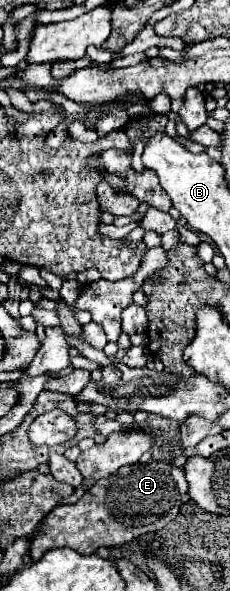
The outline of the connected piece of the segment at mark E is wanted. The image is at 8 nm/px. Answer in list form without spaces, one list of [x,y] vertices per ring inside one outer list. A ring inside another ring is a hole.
[[[150,460],[148,464],[124,466],[106,480],[98,480],[94,488],[76,504],[56,506],[42,522],[34,536],[30,536],[30,556],[40,560],[52,548],[72,548],[78,554],[94,554],[98,548],[114,548],[136,540],[142,534],[162,530],[176,518],[182,496],[188,486],[184,480],[184,468],[174,466],[170,460]],[[108,492],[108,510],[106,510]]]

